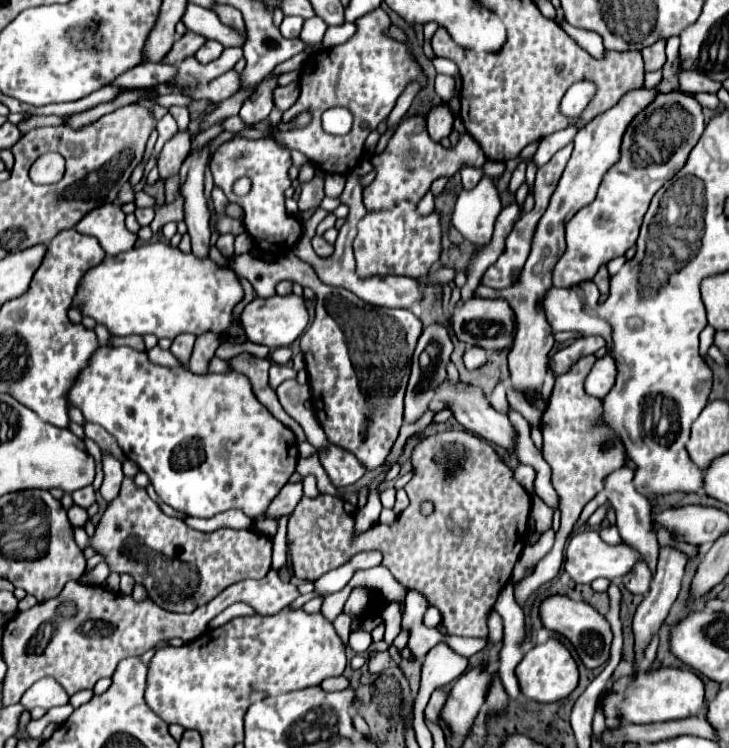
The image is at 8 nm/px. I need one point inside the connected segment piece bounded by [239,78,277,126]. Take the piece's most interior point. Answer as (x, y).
(256, 108)

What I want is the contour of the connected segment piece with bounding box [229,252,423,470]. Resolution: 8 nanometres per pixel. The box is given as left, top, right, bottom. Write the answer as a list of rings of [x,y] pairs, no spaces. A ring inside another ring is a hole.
[[[289,252],[283,254],[277,262],[265,262],[265,260],[251,258],[249,254],[241,254],[241,256],[235,256],[229,262],[229,266],[251,282],[257,296],[275,294],[275,286],[281,280],[297,282],[303,288],[307,286],[317,294],[315,320],[309,324],[309,328],[299,338],[301,352],[307,362],[311,402],[315,408],[315,416],[331,444],[355,454],[367,466],[367,470],[377,470],[385,462],[385,458],[399,434],[401,422],[403,422],[403,396],[405,396],[405,386],[409,380],[411,354],[413,354],[415,342],[423,330],[419,318],[413,316],[409,310],[369,306],[345,288],[323,284],[311,264],[303,262],[301,258],[297,258]]]

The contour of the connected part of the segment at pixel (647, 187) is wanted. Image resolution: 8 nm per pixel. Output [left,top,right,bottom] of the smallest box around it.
[551,90,705,288]

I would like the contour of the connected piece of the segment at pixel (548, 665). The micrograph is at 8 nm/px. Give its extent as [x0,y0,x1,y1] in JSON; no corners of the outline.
[515,638,579,702]

